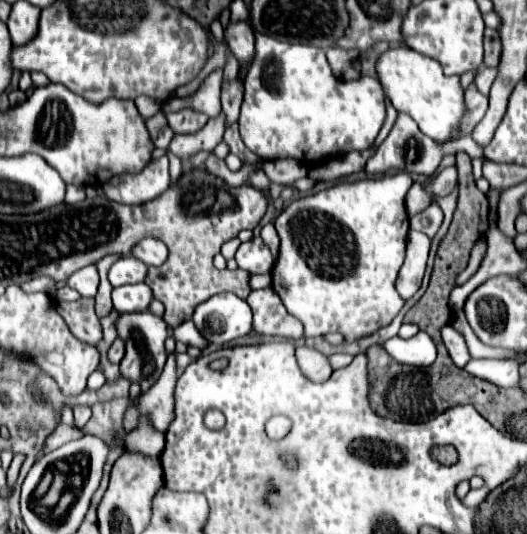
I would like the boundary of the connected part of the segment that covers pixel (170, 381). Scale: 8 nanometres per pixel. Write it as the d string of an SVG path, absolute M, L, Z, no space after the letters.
M170 353L158 383L148 393L144 393L134 405L128 407L123 419L126 433L134 431L142 417L146 417L156 431L166 433L166 429L174 421L176 379L176 353Z

